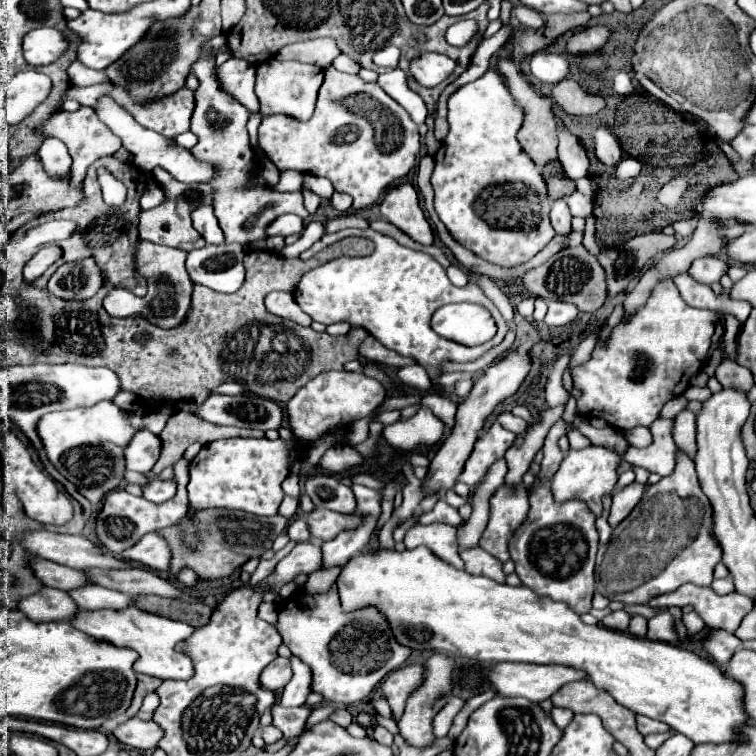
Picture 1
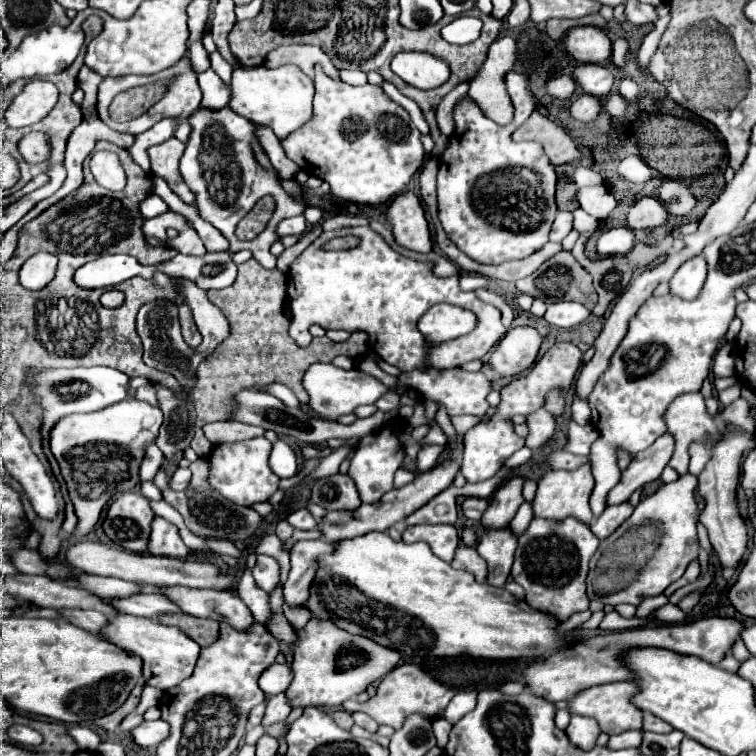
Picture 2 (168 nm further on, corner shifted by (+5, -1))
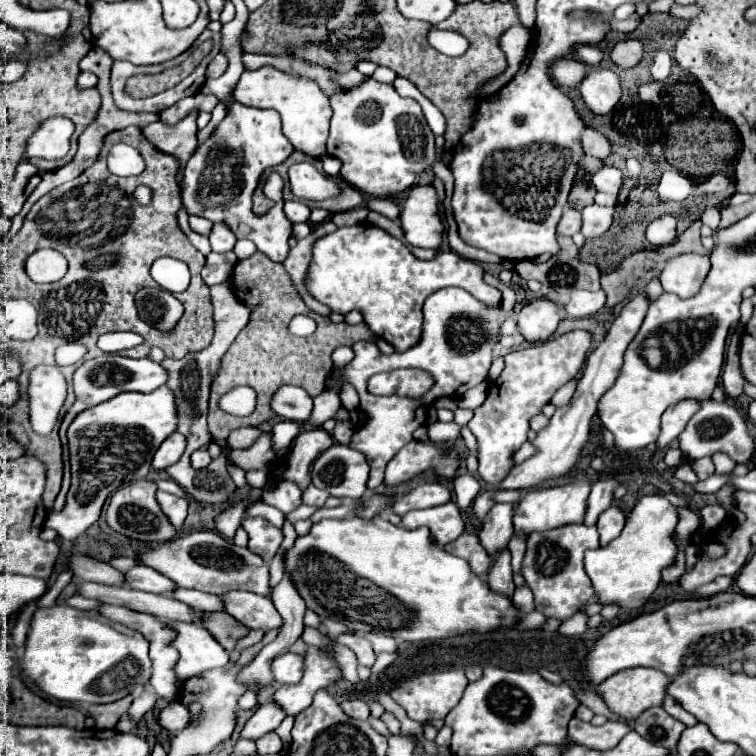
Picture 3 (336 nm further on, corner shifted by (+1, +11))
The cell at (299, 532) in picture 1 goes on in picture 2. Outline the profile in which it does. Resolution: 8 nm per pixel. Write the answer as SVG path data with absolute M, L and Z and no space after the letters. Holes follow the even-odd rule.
M298 508L296 512L292 512L288 518L288 524L292 524L296 530L312 530L316 528L316 520L312 518L312 514L306 508Z

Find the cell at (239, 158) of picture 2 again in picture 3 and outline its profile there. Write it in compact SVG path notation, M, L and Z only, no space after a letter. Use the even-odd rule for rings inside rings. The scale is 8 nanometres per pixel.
M234 102L232 104L232 108L230 108L230 114L222 120L222 124L216 128L216 132L192 154L192 158L190 158L190 162L188 162L188 166L182 170L182 186L180 186L180 196L182 196L182 204L184 204L184 208L186 208L186 212L188 214L192 214L192 216L202 216L202 218L208 218L210 222L224 222L224 224L228 224L230 226L230 230L236 234L236 238L248 238L248 240L252 240L254 244L256 244L256 248L260 250L260 252L264 252L270 260L274 260L274 262L284 262L286 260L286 256L288 256L288 252L290 252L290 244L288 244L288 238L292 236L292 223L286 218L286 215L283 211L284 200L282 199L282 204L274 204L269 211L269 215L265 216L256 216L254 212L252 212L252 192L254 192L254 188L258 186L258 178L260 178L260 174L264 172L264 168L272 168L272 166L276 166L276 164L280 164L280 162L284 162L290 154L292 154L292 144L290 144L290 140L286 140L286 136L282 134L282 130L280 130L280 116L278 116L278 112L276 110L258 110L258 108L246 108L246 106L242 106L242 104L238 104L238 102Z

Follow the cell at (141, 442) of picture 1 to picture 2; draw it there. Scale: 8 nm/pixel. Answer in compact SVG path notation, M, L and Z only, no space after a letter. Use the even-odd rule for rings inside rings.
M148 444L142 464L140 464L140 480L152 480L154 472L158 472L164 456L156 444Z

